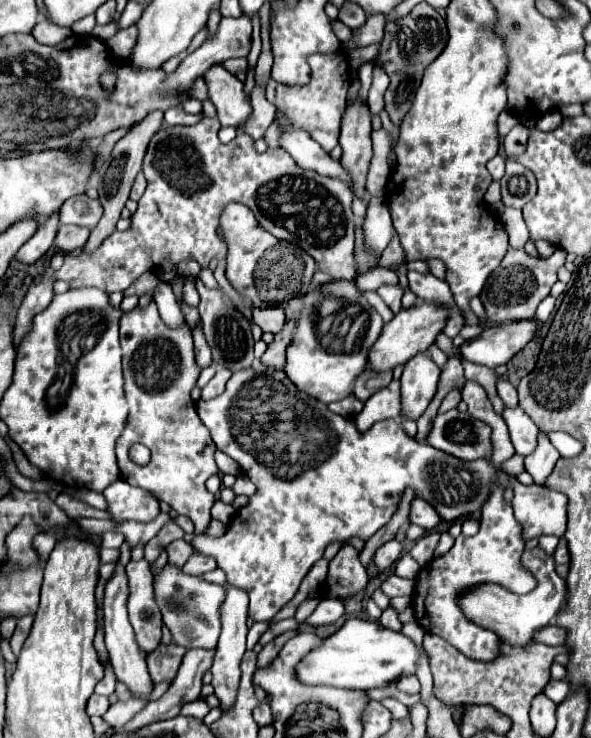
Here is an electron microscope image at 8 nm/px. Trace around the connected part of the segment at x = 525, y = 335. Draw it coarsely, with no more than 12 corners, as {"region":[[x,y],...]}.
{"region":[[532,321],[486,327],[458,349],[494,369],[532,339]]}

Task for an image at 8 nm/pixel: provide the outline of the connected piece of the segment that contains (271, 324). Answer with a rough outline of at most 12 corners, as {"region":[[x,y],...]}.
{"region":[[252,307],[252,321],[262,331],[284,327],[284,309]]}

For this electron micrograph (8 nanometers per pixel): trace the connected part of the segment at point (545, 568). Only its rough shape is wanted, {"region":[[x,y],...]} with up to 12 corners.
{"region":[[538,547],[522,555],[538,581],[518,595],[498,583],[466,591],[462,613],[510,645],[554,623],[566,581]]}

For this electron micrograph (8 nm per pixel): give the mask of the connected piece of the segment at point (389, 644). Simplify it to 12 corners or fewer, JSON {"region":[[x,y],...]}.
{"region":[[346,619],[302,657],[300,683],[386,687],[416,671],[402,633]]}

